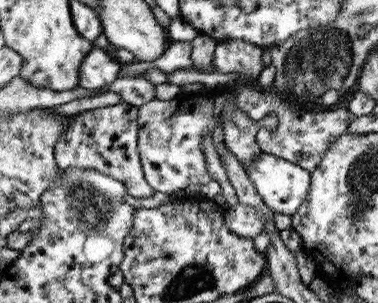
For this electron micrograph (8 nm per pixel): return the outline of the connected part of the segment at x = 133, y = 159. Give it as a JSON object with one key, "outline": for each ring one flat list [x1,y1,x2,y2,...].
{"outline":[[120,102,73,116,64,135,57,140,55,155,59,168,95,169,107,177,121,181,134,198,148,198,155,191,143,176,139,149,139,111,137,106]]}

